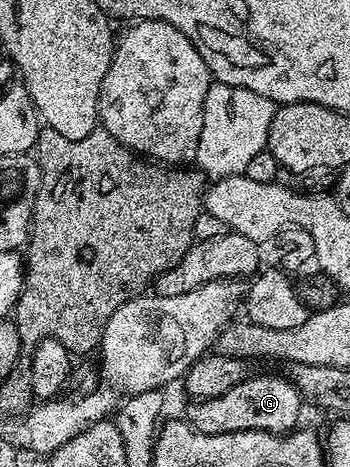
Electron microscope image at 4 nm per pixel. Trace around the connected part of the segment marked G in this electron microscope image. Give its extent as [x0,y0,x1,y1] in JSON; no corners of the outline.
[185,373,301,434]

